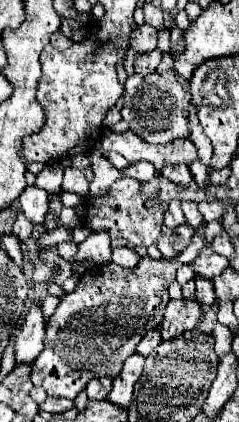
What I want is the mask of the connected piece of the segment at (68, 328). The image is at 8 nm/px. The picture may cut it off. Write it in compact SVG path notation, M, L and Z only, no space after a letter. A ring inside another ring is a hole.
M203 222L187 248L173 259L151 259L145 255L135 269L125 269L115 263L87 269L77 289L63 297L47 321L45 349L35 359L31 371L33 385L43 387L51 397L75 399L91 379L117 377L125 357L135 351L145 331L161 323L169 301L167 287L175 281L175 273L181 265L190 265L198 257L204 247L205 226ZM137 321L141 321L141 333L129 335L127 331Z

